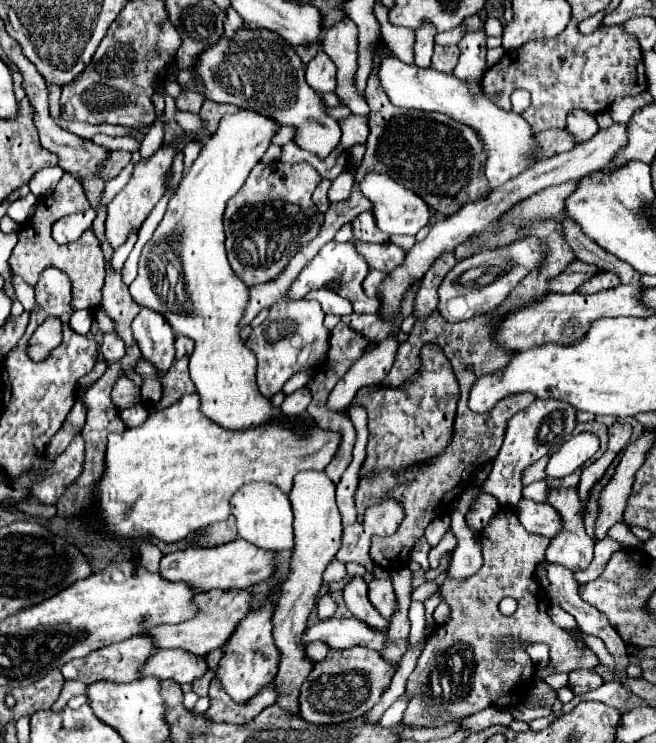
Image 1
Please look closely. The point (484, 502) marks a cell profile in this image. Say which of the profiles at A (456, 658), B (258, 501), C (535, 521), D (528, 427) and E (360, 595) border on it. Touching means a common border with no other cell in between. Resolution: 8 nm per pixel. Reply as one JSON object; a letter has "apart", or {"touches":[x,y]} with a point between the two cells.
{"A":{"touches":[490,520]},"B":"apart","C":"apart","D":{"touches":[493,496]},"E":"apart"}

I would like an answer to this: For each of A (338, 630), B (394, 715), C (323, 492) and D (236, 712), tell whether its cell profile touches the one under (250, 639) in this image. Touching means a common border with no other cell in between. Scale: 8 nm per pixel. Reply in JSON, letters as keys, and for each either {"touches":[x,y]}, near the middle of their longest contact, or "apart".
{"A":"apart","B":"apart","C":{"touches":[275,646]},"D":{"touches":[231,697]}}

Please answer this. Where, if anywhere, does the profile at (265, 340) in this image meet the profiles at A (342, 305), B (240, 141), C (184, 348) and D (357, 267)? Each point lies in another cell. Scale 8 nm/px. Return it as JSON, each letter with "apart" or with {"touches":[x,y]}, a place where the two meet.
{"A":{"touches":[317,302]},"B":{"touches":[255,371]},"C":"apart","D":{"touches":[293,299]}}

